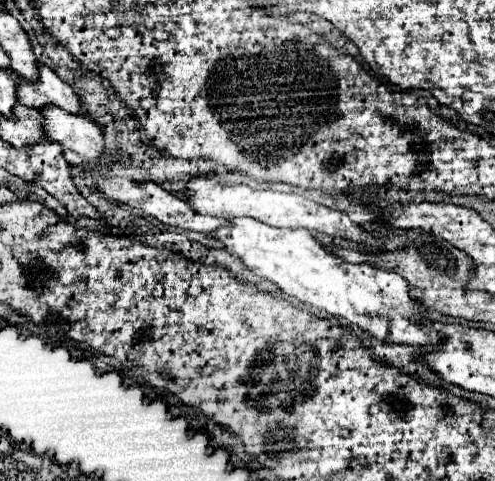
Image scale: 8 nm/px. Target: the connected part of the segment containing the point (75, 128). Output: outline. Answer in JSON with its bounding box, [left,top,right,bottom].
[42,107,104,169]

